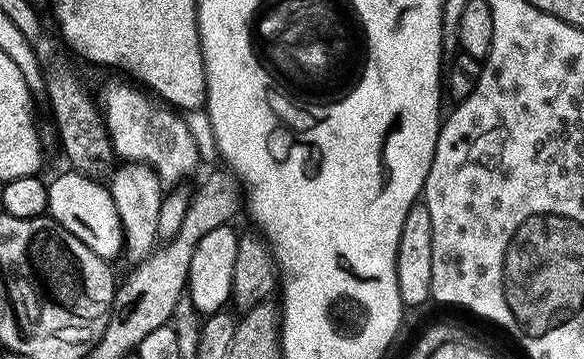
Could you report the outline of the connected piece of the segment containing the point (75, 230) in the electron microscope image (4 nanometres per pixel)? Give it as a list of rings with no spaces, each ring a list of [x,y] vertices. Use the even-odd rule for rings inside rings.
[[[66,170],[61,176],[54,177],[48,184],[47,215],[57,220],[66,230],[70,230],[70,234],[74,234],[78,242],[86,242],[86,246],[90,246],[90,250],[94,250],[94,254],[98,254],[103,260],[115,261],[115,256],[118,254],[120,256],[125,247],[124,231],[121,228],[118,210],[115,208],[109,189],[99,179],[86,177],[83,173],[73,170]]]

